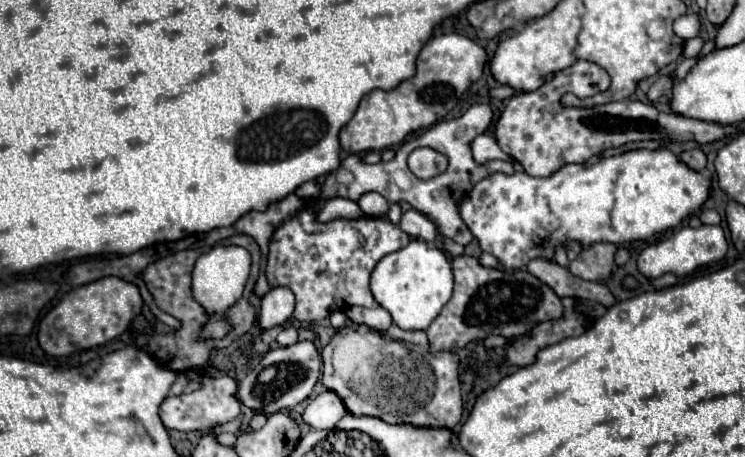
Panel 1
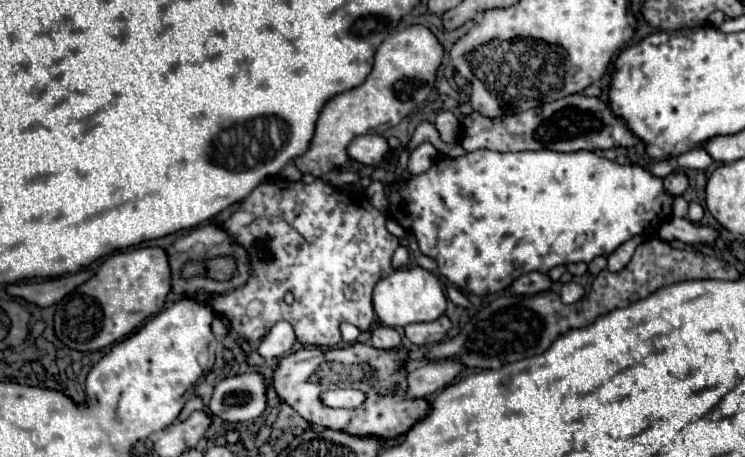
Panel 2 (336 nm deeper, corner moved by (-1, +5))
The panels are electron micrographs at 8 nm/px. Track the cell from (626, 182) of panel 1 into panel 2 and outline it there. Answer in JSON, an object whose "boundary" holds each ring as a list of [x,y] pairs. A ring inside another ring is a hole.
{"boundary":[[[475,150],[475,152],[467,152],[465,156],[457,156],[457,158],[435,158],[433,166],[417,176],[407,176],[401,178],[397,182],[389,182],[385,184],[385,194],[387,194],[387,202],[389,202],[389,216],[393,220],[397,220],[403,228],[405,228],[405,214],[409,218],[409,228],[415,234],[417,242],[419,242],[419,250],[437,260],[439,272],[453,282],[463,294],[475,294],[475,296],[485,296],[485,294],[493,294],[493,292],[501,292],[505,290],[515,278],[519,278],[521,274],[527,272],[543,272],[547,274],[551,268],[561,266],[561,264],[571,264],[571,262],[591,262],[597,256],[609,256],[613,250],[617,250],[617,246],[621,246],[623,242],[627,242],[629,238],[643,234],[643,232],[651,232],[657,230],[661,222],[665,222],[671,216],[671,206],[673,206],[673,196],[669,196],[663,190],[663,182],[655,176],[651,176],[643,166],[621,166],[617,162],[611,162],[603,156],[597,156],[595,152],[587,152],[587,150],[579,150],[579,152],[561,153],[553,152],[553,150],[537,150],[523,152],[493,152],[493,150]]]}

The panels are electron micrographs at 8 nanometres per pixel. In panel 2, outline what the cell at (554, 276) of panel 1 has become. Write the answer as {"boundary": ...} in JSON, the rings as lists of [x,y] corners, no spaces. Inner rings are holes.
{"boundary":[[[529,272],[521,278],[517,278],[509,290],[515,292],[515,294],[539,294],[539,292],[545,292],[551,288],[551,280],[547,274],[541,274],[541,272]]]}

